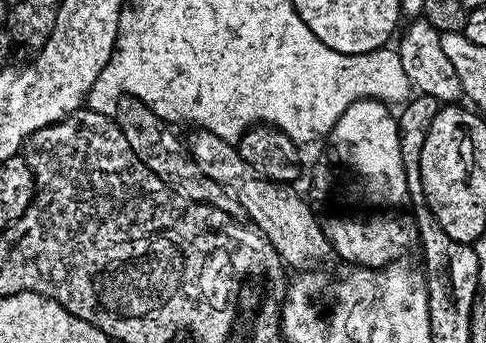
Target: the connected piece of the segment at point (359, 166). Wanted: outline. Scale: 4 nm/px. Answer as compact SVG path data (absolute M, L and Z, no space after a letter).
M358 100L349 106L349 110L345 110L345 114L341 114L341 118L337 118L337 122L333 126L333 130L325 137L325 145L327 149L323 152L323 157L319 160L319 165L315 168L315 177L311 180L311 196L314 207L317 209L318 215L322 217L321 223L323 232L327 236L327 241L332 246L334 255L339 255L341 259L348 260L348 265L362 266L364 268L384 268L386 264L398 261L399 256L403 252L403 248L407 248L411 244L411 232L407 229L407 224L401 217L395 213L395 208L399 208L407 200L409 189L407 186L407 175L405 174L405 166L401 162L401 146L399 145L399 122L393 115L392 109L384 104L381 100Z

